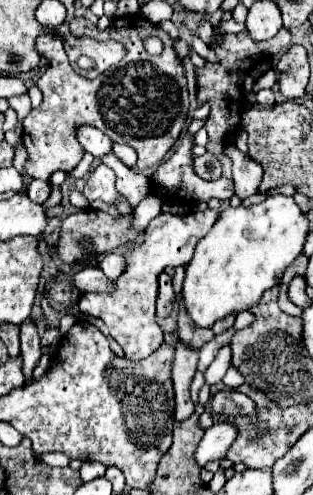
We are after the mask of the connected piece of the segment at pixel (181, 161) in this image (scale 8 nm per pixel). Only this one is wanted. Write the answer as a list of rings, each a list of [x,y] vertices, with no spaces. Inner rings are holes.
[[[186,134],[176,148],[176,152],[158,166],[158,170],[150,176],[152,186],[166,186],[166,196],[176,200],[176,198],[186,198],[194,202],[208,202],[210,198],[218,200],[230,200],[234,196],[234,184],[228,178],[220,180],[202,180],[196,176],[192,168],[192,136]]]

